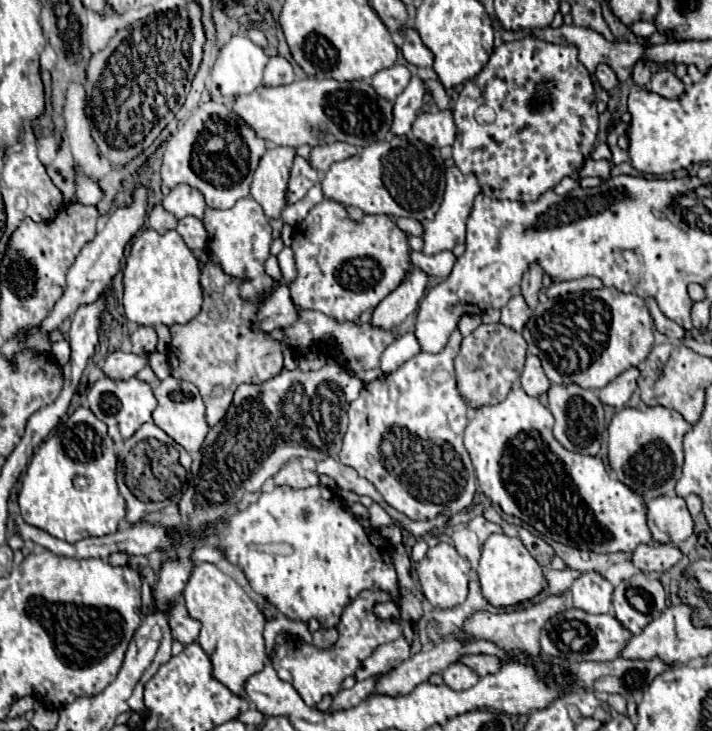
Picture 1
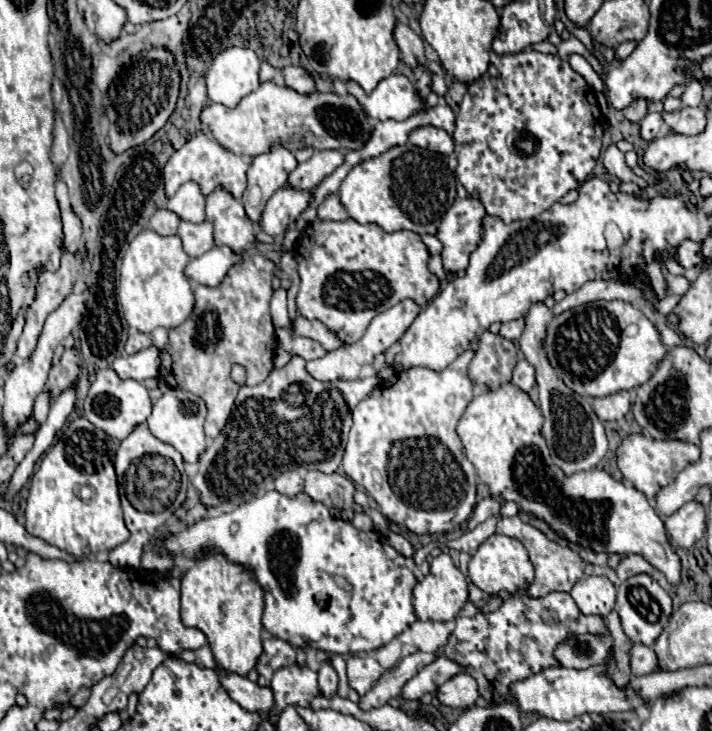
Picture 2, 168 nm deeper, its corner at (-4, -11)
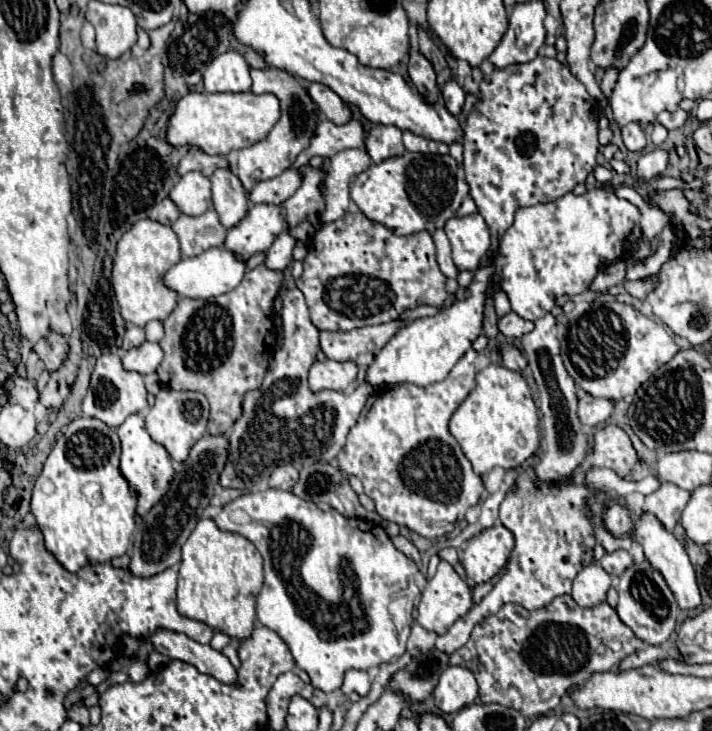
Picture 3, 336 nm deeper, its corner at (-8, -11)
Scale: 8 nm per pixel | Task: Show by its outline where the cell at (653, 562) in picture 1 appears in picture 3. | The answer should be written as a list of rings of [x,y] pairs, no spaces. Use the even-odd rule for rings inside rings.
[[[618,549],[618,551],[614,551],[614,553],[604,553],[604,557],[602,557],[598,563],[600,563],[602,569],[608,571],[610,575],[622,575],[622,573],[624,573],[624,567],[630,567],[634,561],[632,561],[632,557],[630,557],[626,551]]]

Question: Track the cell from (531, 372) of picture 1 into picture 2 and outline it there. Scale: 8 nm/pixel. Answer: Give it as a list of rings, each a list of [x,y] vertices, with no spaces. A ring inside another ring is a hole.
[[[520,357],[516,369],[514,369],[514,375],[512,375],[512,383],[516,387],[520,387],[522,391],[530,393],[530,389],[536,385],[536,369],[524,359]]]

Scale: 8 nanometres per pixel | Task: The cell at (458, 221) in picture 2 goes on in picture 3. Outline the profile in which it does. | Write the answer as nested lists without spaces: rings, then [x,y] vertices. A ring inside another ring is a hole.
[[[480,213],[468,215],[468,217],[452,217],[444,227],[450,245],[452,245],[452,257],[456,267],[462,271],[474,271],[478,269],[480,261],[486,257],[490,249],[490,231],[486,221]]]

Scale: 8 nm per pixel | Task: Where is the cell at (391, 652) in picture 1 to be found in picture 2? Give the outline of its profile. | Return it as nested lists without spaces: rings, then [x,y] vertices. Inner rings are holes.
[[[356,655],[348,659],[348,683],[354,691],[358,691],[358,695],[364,695],[364,691],[368,691],[368,687],[372,687],[372,683],[376,683],[376,679],[384,673],[384,667],[378,663],[378,659],[374,655]]]

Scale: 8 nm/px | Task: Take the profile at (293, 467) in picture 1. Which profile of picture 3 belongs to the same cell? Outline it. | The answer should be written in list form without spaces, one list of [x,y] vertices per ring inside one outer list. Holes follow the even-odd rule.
[[[282,465],[282,467],[276,467],[276,471],[272,471],[268,485],[274,489],[290,491],[292,483],[296,483],[296,479],[298,479],[298,469],[294,465]]]

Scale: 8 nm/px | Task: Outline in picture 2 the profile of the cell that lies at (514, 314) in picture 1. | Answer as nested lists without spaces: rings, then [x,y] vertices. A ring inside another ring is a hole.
[[[514,319],[514,321],[508,321],[508,323],[502,323],[502,329],[500,329],[500,335],[510,339],[510,341],[518,341],[520,335],[524,331],[524,319]]]

